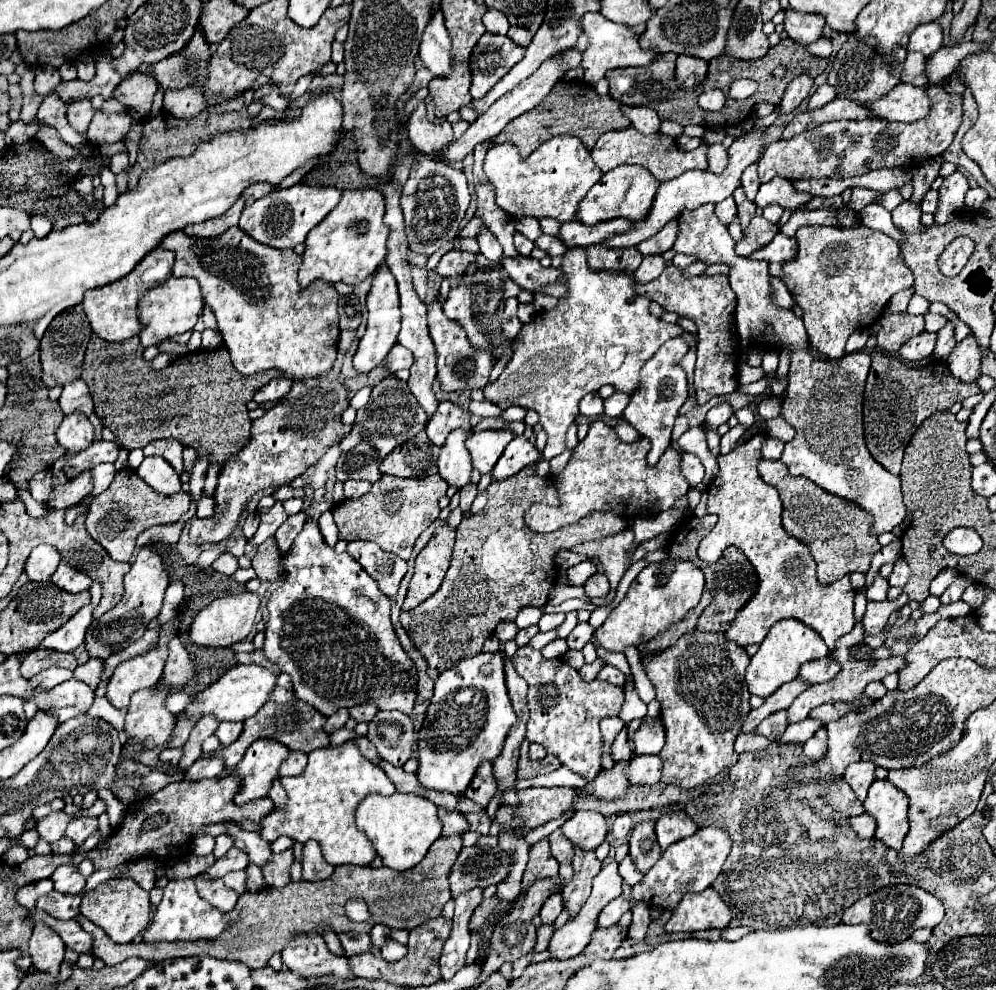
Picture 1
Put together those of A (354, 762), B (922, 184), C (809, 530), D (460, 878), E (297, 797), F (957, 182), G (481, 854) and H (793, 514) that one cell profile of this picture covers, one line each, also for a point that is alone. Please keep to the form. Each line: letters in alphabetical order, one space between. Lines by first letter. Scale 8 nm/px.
A E
B
C H
D G
F

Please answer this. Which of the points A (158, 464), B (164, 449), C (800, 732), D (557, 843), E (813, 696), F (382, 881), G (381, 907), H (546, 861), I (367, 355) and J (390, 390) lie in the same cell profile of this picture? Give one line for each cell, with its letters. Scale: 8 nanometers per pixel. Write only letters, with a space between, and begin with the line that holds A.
A
B
C
D
E
F G
H
I
J

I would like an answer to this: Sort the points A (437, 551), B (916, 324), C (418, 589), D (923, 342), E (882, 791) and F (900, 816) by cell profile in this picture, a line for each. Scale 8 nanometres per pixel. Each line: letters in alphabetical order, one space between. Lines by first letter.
A C
B
D
E F

